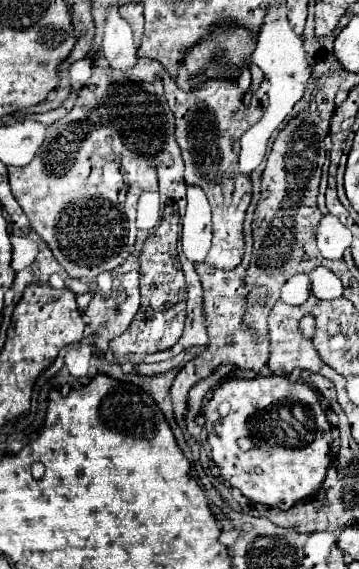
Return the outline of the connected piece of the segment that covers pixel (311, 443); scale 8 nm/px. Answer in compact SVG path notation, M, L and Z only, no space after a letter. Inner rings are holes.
M283 375L229 379L205 403L205 421L213 427L207 441L219 475L249 501L287 511L321 487L331 465L333 439L311 385L293 383ZM243 439L251 441L249 449L243 449Z

